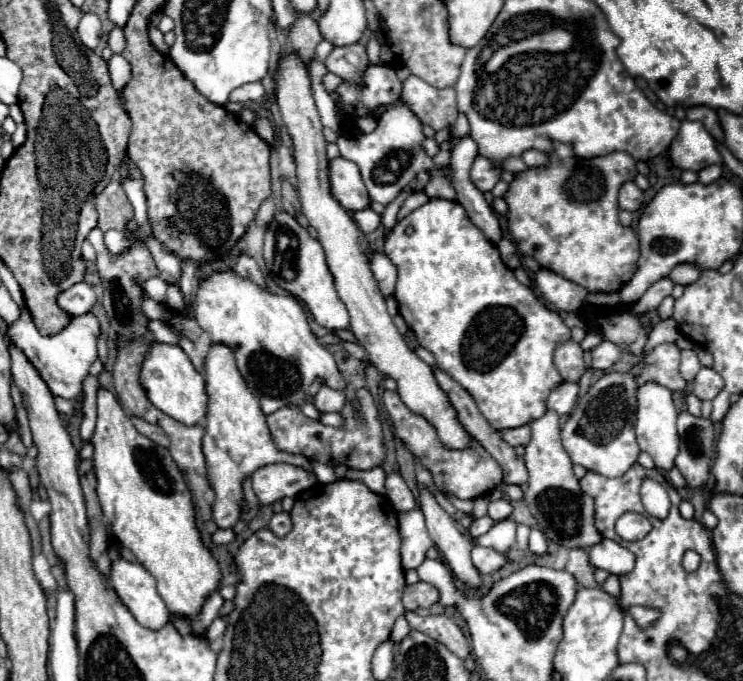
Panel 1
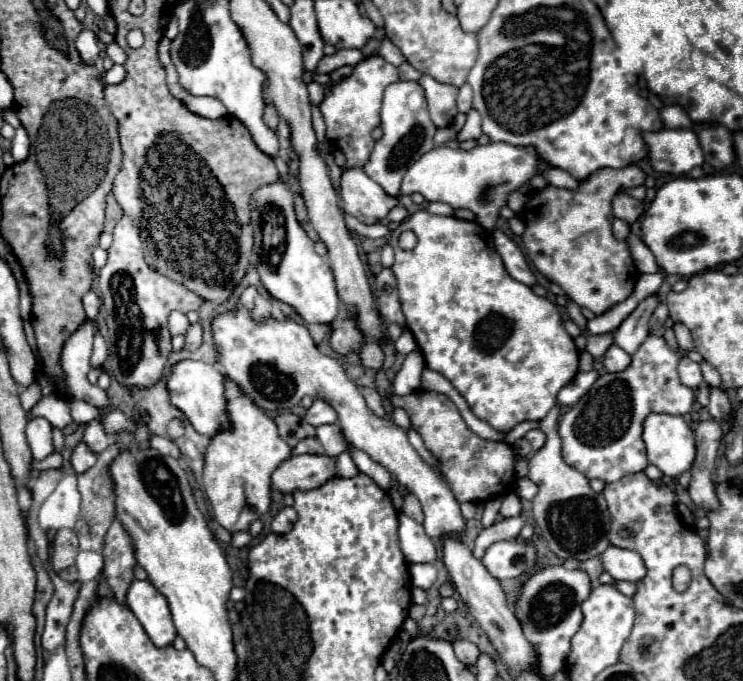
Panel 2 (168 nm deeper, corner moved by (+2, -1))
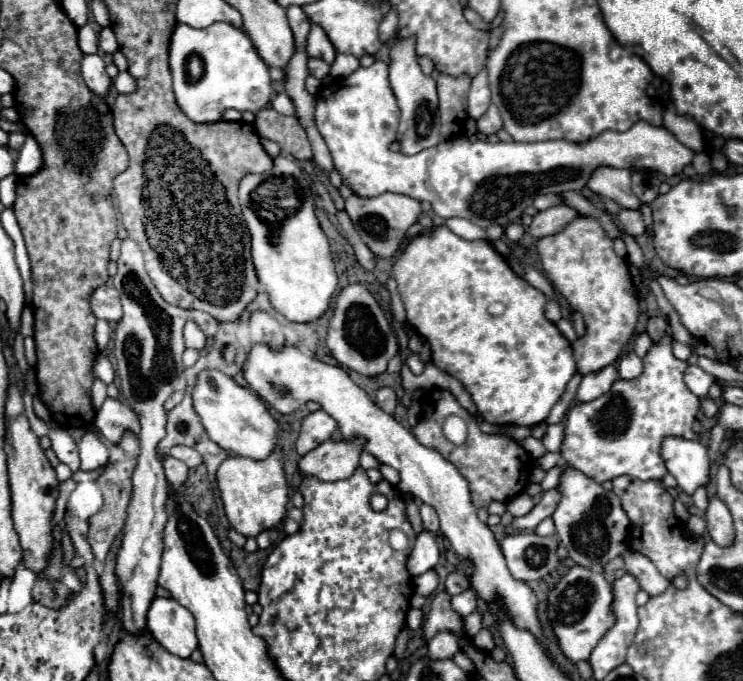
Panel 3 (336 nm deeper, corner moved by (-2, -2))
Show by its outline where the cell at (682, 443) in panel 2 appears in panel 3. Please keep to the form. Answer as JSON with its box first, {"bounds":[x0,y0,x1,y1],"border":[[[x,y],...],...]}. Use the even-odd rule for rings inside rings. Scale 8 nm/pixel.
{"bounds":[660,435,710,495],"border":[[[670,435],[664,437],[660,453],[668,473],[676,477],[678,487],[688,495],[692,495],[696,487],[708,483],[710,463],[706,447],[700,441]]]}

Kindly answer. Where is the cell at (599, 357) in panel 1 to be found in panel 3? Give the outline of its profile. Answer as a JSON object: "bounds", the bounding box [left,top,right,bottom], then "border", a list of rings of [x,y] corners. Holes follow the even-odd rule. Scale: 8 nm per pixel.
{"bounds":[616,353,642,379],"border":[[[626,353],[616,361],[616,371],[620,379],[634,379],[642,371],[642,359],[636,353]]]}

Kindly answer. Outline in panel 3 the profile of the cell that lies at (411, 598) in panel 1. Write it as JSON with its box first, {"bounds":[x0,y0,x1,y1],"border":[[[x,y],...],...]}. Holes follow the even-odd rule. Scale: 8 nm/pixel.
{"bounds":[446,571,470,595],"border":[[[458,571],[450,573],[448,579],[446,579],[446,591],[448,591],[450,595],[458,595],[458,593],[466,591],[468,587],[470,587],[468,579],[466,579],[462,573],[458,573]]]}

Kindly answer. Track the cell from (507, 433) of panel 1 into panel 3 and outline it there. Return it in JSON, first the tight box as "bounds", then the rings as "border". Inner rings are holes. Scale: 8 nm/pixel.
{"bounds":[542,423,564,451],"border":[[[562,423],[548,425],[548,431],[542,437],[542,445],[546,447],[546,451],[558,451],[562,445],[562,439],[564,439],[564,425]]]}

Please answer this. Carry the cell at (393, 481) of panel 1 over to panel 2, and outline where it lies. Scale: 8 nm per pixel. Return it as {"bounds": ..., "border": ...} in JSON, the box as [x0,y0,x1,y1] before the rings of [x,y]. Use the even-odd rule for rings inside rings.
{"bounds":[402,494,424,524],"border":[[[406,494],[406,496],[404,496],[402,512],[408,514],[410,518],[414,518],[414,520],[420,522],[420,524],[424,522],[424,512],[422,512],[422,508],[420,508],[420,502],[418,502],[418,498],[412,496],[412,494]]]}

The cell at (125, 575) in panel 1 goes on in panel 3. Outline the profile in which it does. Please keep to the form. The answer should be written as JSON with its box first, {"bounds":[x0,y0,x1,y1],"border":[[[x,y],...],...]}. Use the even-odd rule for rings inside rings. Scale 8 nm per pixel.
{"bounds":[148,597,196,657],"border":[[[156,597],[148,609],[148,631],[172,655],[190,657],[196,649],[196,633],[192,615],[174,599]]]}

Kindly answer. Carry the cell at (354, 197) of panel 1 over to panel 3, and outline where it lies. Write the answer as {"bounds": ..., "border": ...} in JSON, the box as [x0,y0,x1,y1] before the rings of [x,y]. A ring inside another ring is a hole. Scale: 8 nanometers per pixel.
{"bounds":[346,193,422,257],"border":[[[352,193],[346,199],[346,211],[348,211],[356,231],[360,233],[360,239],[370,247],[370,251],[374,255],[380,255],[380,257],[392,257],[400,249],[406,229],[412,223],[416,223],[422,213],[420,201],[406,197],[406,195],[398,195],[398,193],[382,193],[372,199],[360,199],[358,195]]]}

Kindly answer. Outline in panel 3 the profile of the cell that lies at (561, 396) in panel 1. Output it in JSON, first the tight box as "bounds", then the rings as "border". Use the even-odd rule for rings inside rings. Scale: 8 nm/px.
{"bounds":[576,365,616,401],"border":[[[608,365],[592,375],[584,375],[582,377],[582,383],[578,387],[578,393],[576,393],[576,399],[578,401],[592,401],[596,397],[600,397],[604,391],[608,391],[608,387],[612,387],[614,379],[616,379],[616,367],[614,365]]]}

